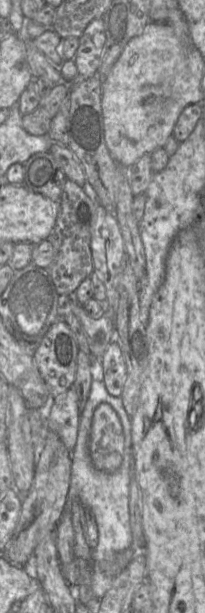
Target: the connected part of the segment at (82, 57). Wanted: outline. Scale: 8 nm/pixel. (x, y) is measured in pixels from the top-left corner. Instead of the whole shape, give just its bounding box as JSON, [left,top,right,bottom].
[74,18,104,78]

